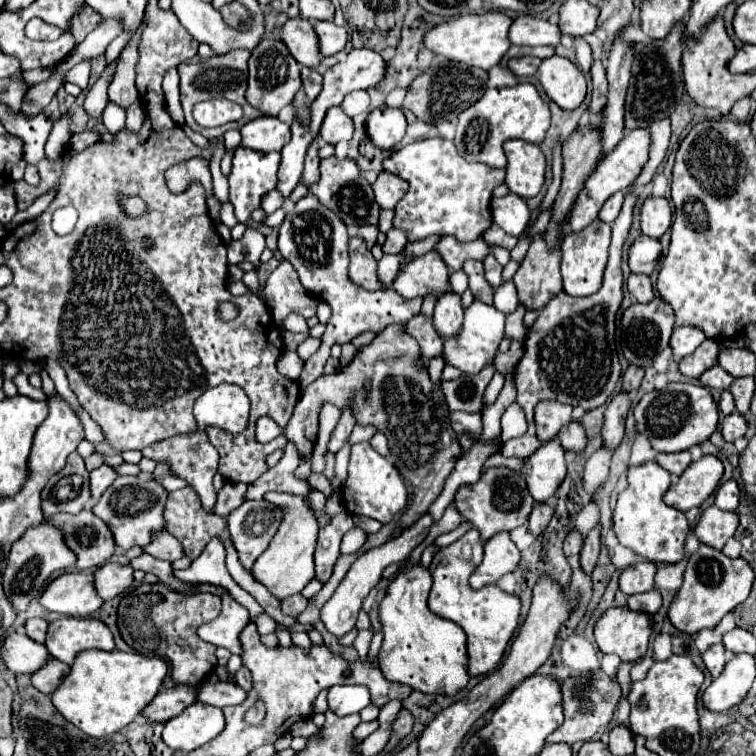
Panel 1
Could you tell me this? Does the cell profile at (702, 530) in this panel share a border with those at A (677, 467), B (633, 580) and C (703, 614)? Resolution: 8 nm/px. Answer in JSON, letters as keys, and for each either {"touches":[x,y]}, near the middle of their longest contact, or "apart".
{"A":"apart","B":"apart","C":{"touches":[711,546]}}

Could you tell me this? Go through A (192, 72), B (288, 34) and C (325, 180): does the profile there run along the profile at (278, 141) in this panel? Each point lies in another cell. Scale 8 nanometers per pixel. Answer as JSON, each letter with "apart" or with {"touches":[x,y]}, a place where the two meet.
{"A":{"touches":[250,120]},"B":"apart","C":"apart"}

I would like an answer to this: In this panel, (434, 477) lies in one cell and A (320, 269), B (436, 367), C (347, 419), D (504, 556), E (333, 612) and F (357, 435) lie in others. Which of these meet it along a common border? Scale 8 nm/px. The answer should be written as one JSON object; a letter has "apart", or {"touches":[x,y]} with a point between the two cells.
{"A":{"touches":[390,324]},"B":{"touches":[430,378]},"C":{"touches":[353,414]},"D":"apart","E":{"touches":[409,525]},"F":{"touches":[369,424]}}

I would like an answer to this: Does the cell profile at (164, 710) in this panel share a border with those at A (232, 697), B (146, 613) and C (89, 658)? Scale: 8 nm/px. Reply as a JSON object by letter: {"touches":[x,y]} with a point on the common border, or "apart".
{"A":{"touches":[197,692]},"B":{"touches":[187,683]},"C":{"touches":[150,701]}}

